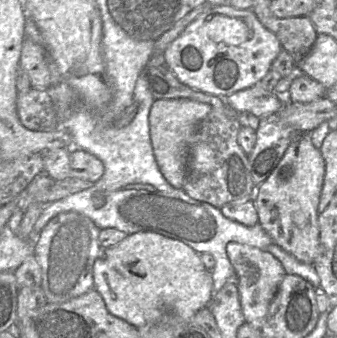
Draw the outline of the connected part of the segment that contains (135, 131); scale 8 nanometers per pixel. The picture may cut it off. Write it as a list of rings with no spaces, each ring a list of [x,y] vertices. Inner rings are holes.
[[[145,71],[139,76],[134,92],[137,113],[132,122],[124,128],[104,127],[110,123],[99,123],[100,113],[92,113],[84,106],[76,110],[62,125],[57,128],[67,130],[72,144],[77,150],[84,150],[99,158],[104,164],[103,176],[85,190],[72,194],[64,199],[45,205],[39,219],[35,223],[36,235],[35,256],[42,271],[42,289],[49,303],[62,303],[81,296],[94,288],[93,266],[102,251],[99,244],[99,233],[105,228],[116,228],[127,235],[137,232],[154,232],[183,242],[195,252],[210,253],[215,258],[213,268],[212,299],[224,284],[235,276],[234,268],[227,255],[230,242],[250,245],[271,253],[282,265],[286,274],[298,275],[310,282],[315,288],[320,287],[320,278],[313,264],[299,261],[295,256],[274,244],[258,222],[254,226],[246,226],[225,217],[221,209],[213,205],[191,198],[184,189],[171,186],[164,178],[157,164],[149,130],[149,115],[155,98],[153,97]]]

